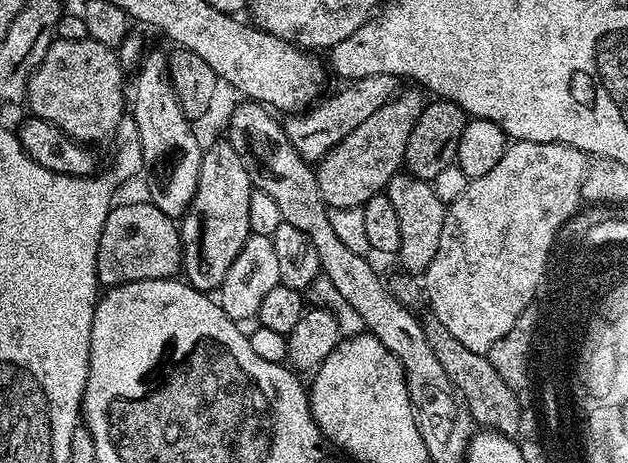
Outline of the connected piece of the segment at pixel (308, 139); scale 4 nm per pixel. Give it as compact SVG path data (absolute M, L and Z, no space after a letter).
M393 74L355 78L347 81L343 86L346 87L339 94L334 94L331 98L323 97L321 100L315 101L309 108L303 109L301 113L291 113L287 117L290 119L285 120L287 138L304 161L311 164L321 162L322 157L331 148L340 144L340 140L344 140L344 136L348 136L348 132L352 132L352 128L360 128L360 124L364 124L364 120L368 120L368 116L372 116L372 112L376 112L376 108L382 108L384 104L388 104L400 90L399 79L395 78Z

